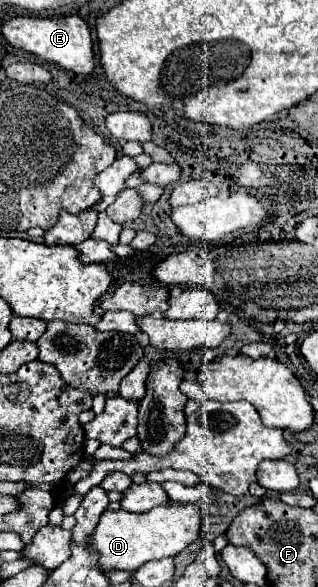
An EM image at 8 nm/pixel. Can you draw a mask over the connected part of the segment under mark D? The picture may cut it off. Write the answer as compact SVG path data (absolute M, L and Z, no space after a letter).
M168 502L166 506L156 506L156 510L144 514L130 514L126 510L106 510L96 530L90 534L90 548L98 552L98 566L100 570L138 570L142 564L150 560L160 560L166 556L176 556L188 544L198 538L200 532L200 506L196 504L180 504Z

